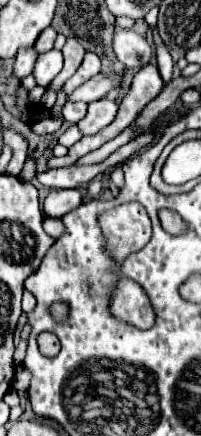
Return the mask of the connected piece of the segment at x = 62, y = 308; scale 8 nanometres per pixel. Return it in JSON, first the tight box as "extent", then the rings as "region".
{"extent":[49,302,69,324],"region":[[[55,302],[49,312],[51,312],[51,316],[53,316],[55,322],[63,324],[69,318],[69,304],[67,302]]]}

